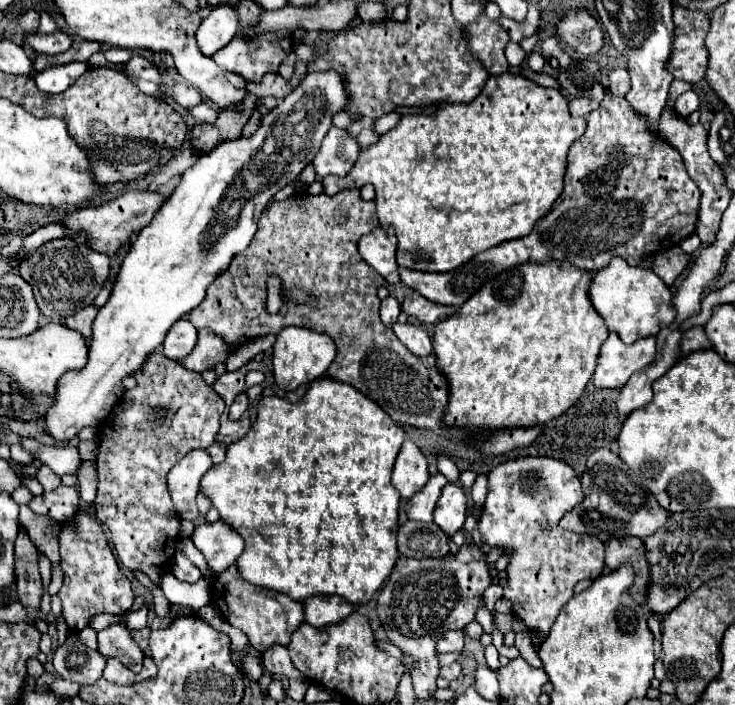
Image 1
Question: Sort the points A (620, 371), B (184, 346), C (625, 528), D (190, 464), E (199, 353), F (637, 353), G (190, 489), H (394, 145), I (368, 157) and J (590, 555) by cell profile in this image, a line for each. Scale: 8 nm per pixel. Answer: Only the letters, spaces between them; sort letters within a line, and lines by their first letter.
A F
B
C
D G
E
H I
J

